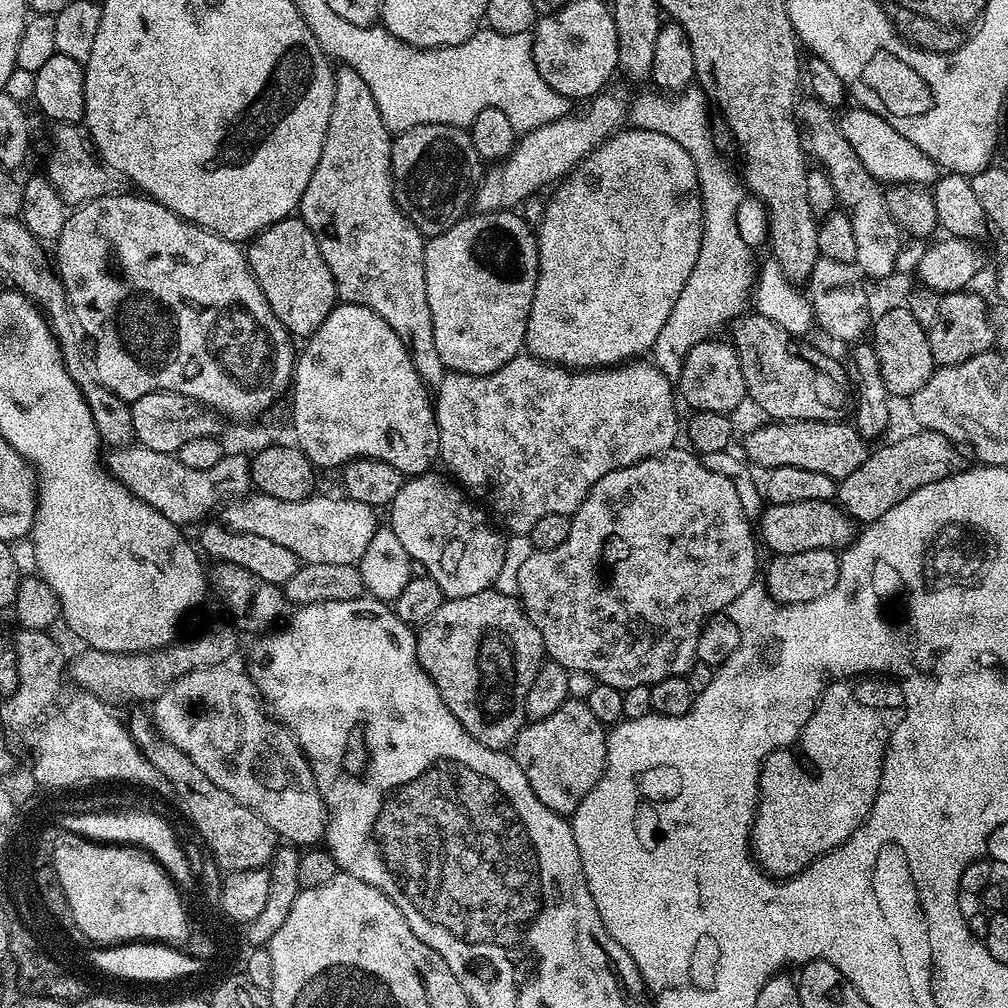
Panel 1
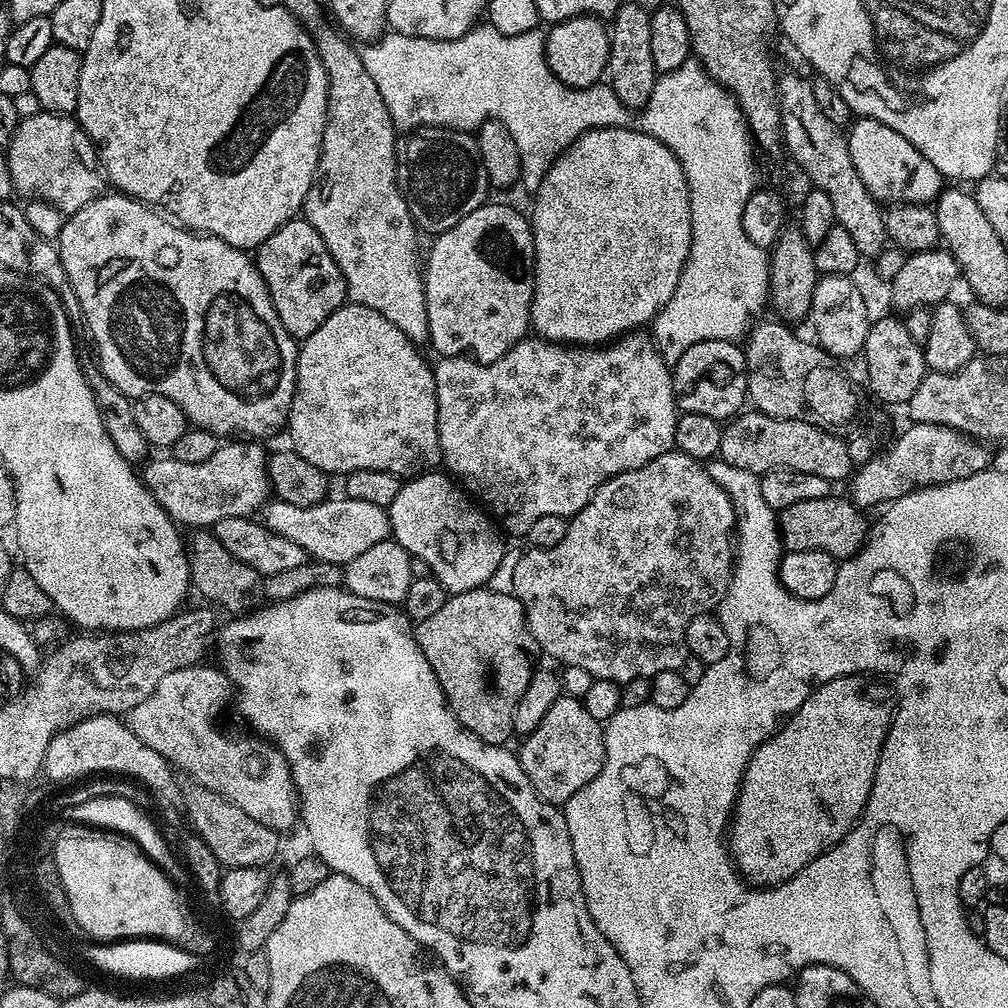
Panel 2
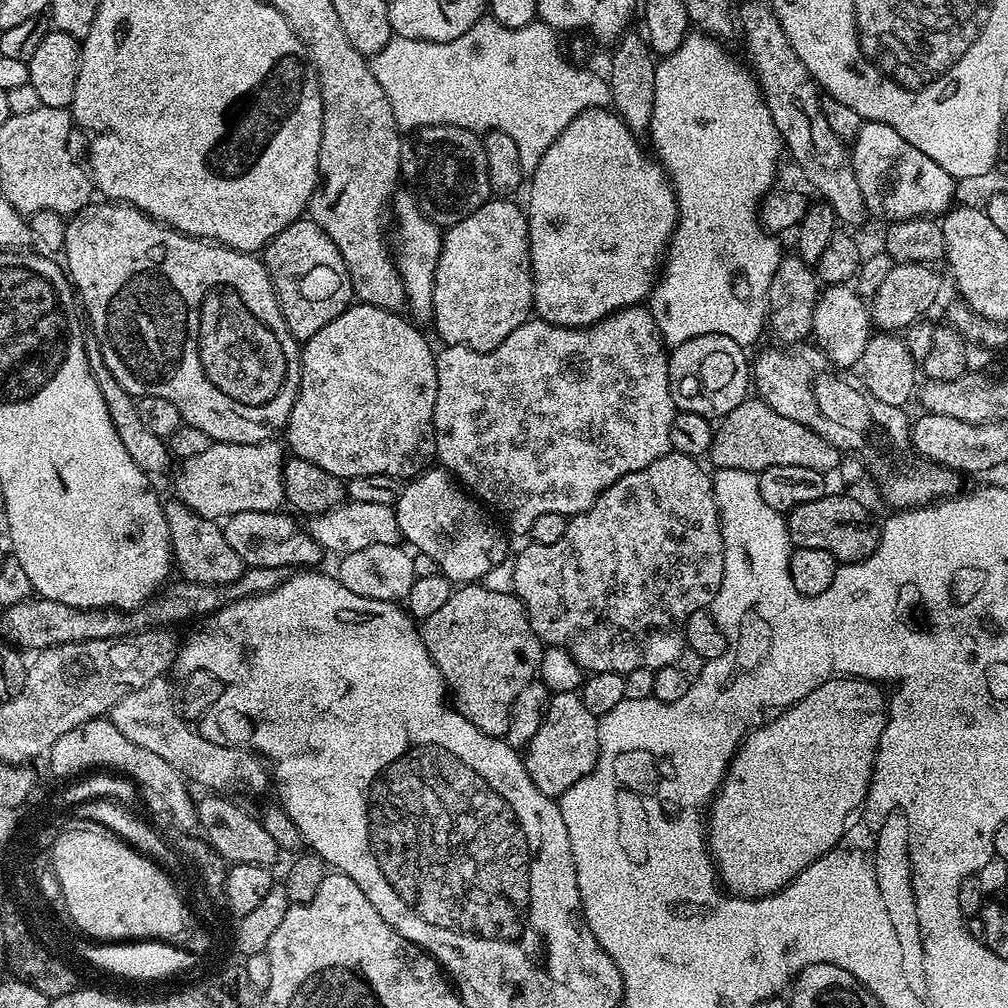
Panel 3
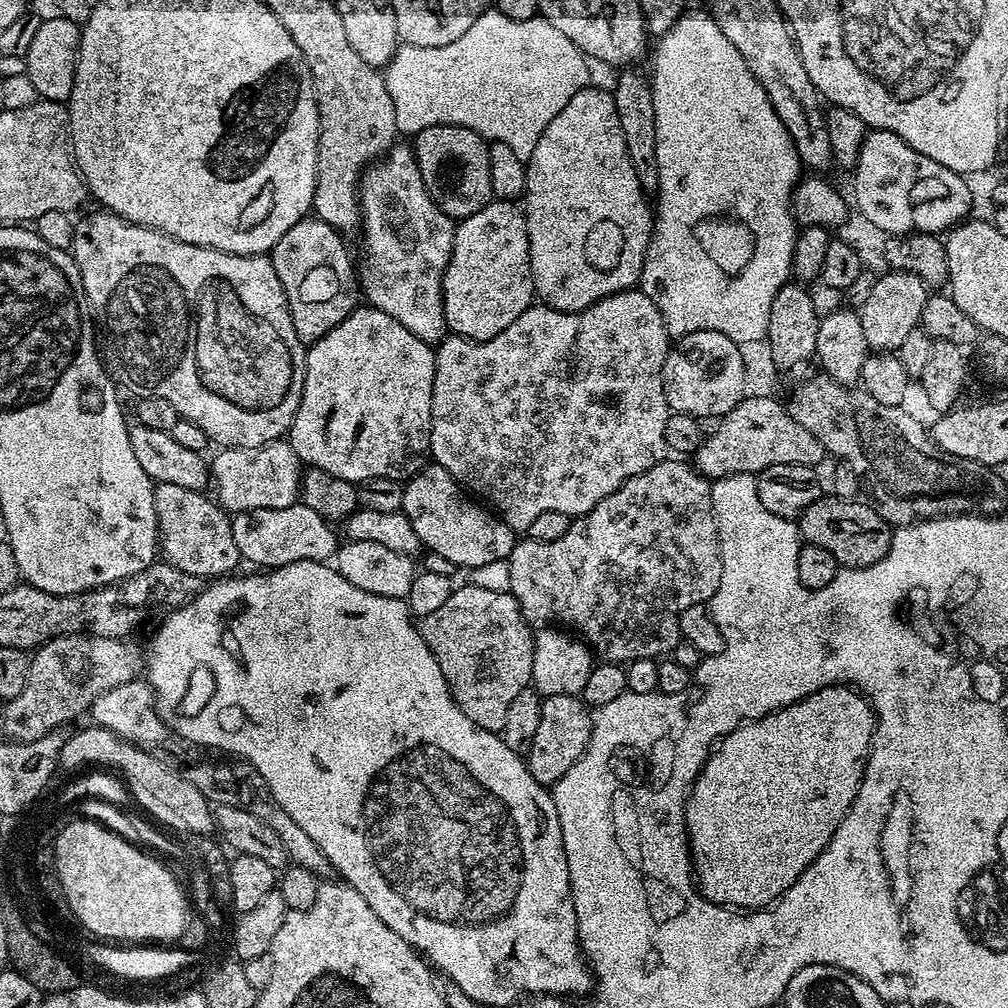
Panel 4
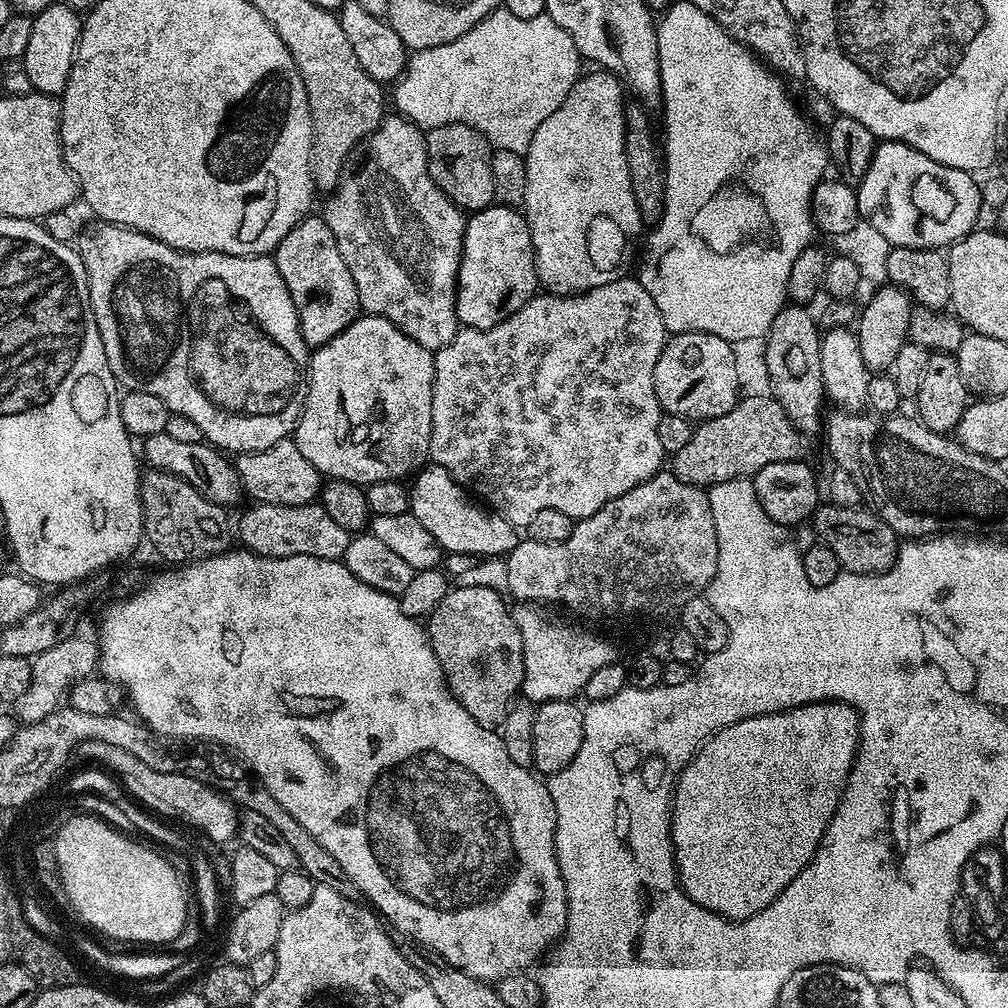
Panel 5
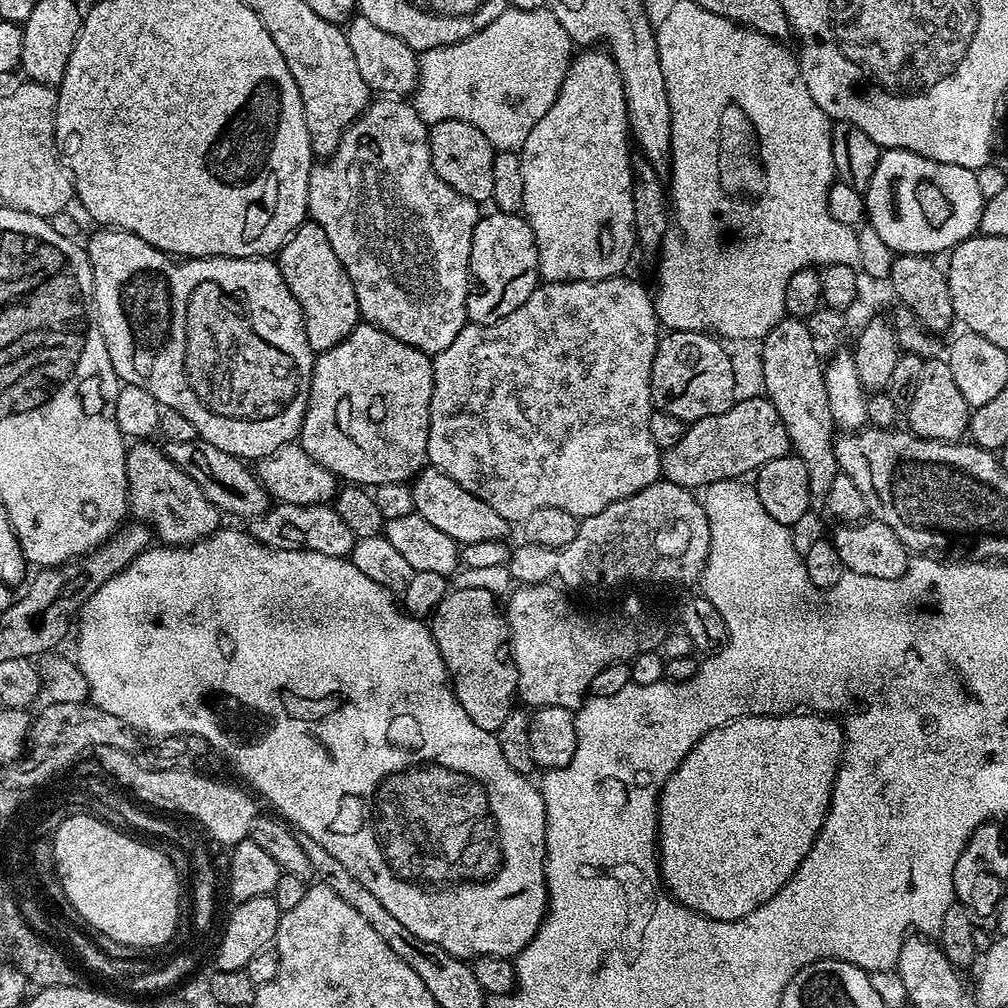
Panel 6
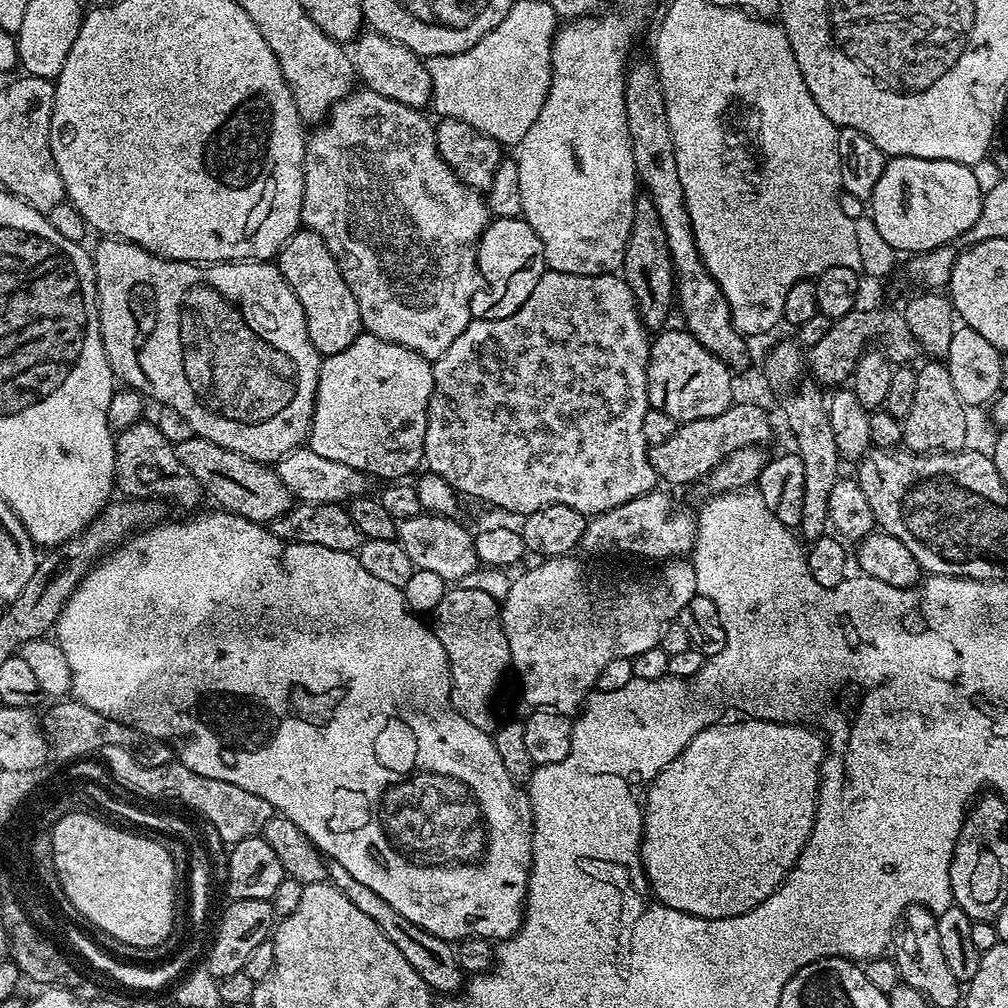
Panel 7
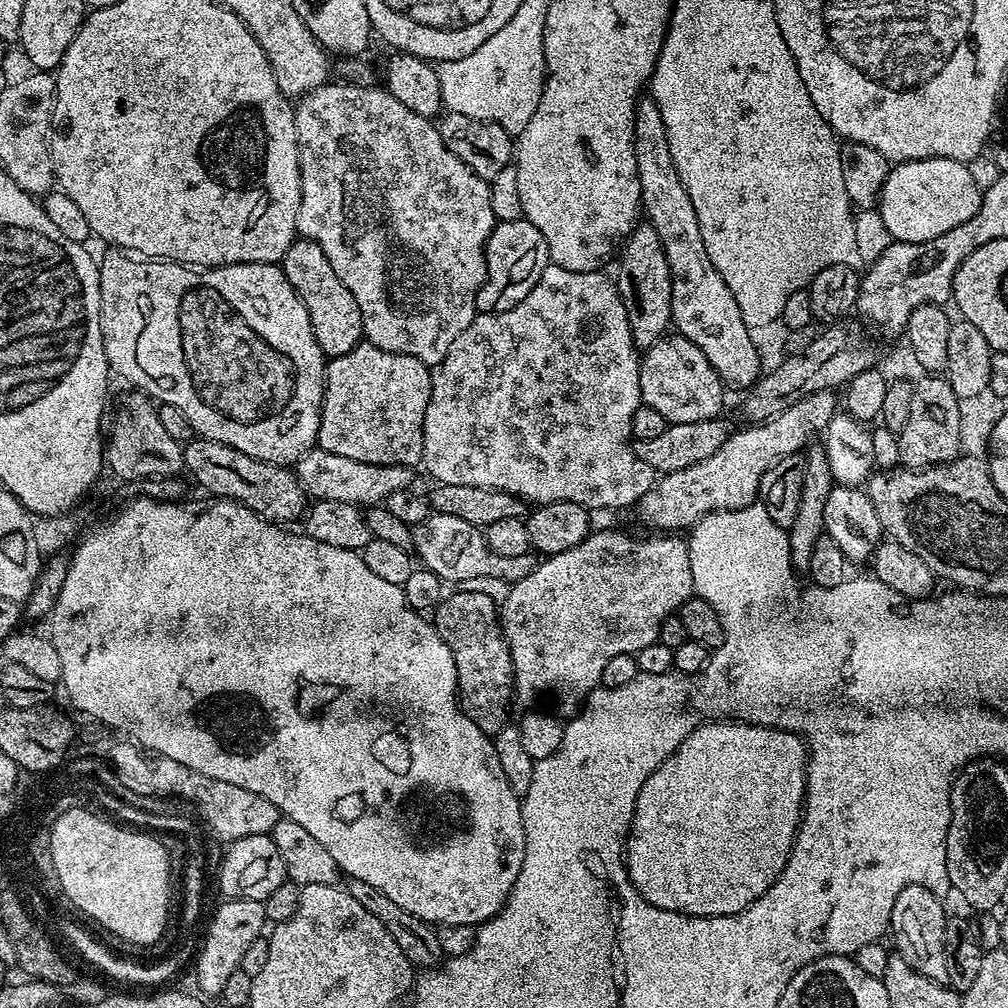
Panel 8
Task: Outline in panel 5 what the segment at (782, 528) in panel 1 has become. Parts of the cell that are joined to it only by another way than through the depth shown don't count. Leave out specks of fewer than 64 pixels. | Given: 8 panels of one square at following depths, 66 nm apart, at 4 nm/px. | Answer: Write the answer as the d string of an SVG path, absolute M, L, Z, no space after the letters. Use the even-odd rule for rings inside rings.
M824 502L810 517L810 525L816 531L815 539L830 546L838 557L841 569L845 572L857 572L867 576L877 576L879 572L890 570L896 564L901 541L895 530L871 510L856 512L855 507Z

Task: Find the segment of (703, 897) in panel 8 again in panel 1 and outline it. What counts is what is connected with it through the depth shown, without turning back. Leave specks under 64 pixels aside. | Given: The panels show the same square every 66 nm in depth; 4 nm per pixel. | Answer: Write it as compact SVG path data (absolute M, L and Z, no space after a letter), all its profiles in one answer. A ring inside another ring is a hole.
M837 678L821 691L816 707L812 709L806 726L800 731L800 739L794 750L781 750L773 752L760 769L760 798L756 810L756 817L752 819L752 839L750 847L757 864L773 878L787 878L796 876L807 864L813 864L820 856L834 849L842 847L844 843L864 825L872 807L876 801L876 795L880 789L880 779L884 773L884 754L888 750L888 740L892 732L902 722L904 707L906 704L906 692L899 683L888 678Z

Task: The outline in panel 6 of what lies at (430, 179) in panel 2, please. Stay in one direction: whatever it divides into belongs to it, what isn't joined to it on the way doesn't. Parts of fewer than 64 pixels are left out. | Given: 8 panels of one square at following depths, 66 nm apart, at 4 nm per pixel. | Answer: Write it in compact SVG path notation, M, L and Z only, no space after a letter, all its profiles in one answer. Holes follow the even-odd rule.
M447 120L429 127L428 141L432 165L438 178L442 178L446 186L471 200L491 201L494 190L494 158L497 151L486 138L486 134L482 134L482 130L470 126L470 122Z

